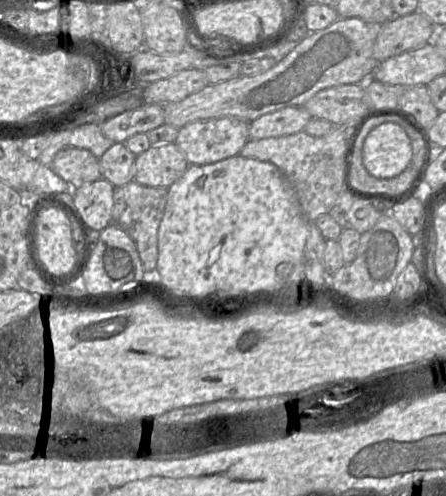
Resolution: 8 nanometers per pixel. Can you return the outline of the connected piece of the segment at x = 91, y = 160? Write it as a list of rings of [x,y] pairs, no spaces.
[[[67,147],[54,157],[50,167],[60,178],[71,184],[73,190],[102,178],[99,159],[86,149]]]

